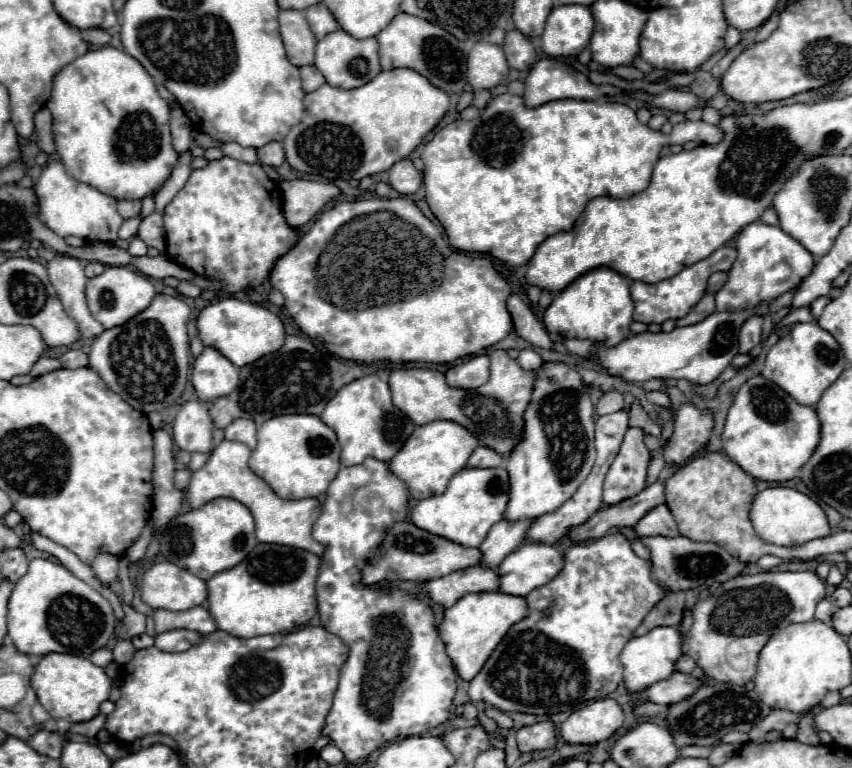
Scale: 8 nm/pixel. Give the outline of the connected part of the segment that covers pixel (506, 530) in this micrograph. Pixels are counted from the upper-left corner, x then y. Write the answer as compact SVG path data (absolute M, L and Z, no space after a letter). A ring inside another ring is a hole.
M500 520L496 526L492 526L486 540L478 546L478 550L482 552L480 564L496 568L512 550L524 544L524 534L530 524L532 520L520 520L520 522Z

